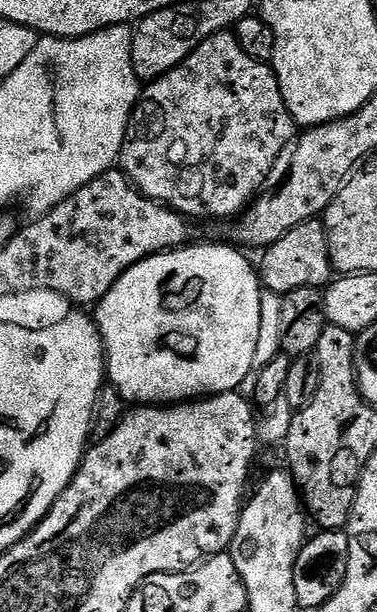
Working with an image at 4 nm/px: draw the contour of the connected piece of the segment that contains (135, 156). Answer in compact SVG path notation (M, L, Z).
M225 31L210 35L210 39L203 41L180 65L174 66L169 73L163 73L155 81L143 86L140 100L137 101L128 124L118 165L145 197L149 197L151 201L158 201L189 219L197 219L196 217L213 217L216 221L224 221L227 217L236 219L248 208L253 198L269 184L268 176L273 176L276 160L280 158L284 148L292 144L297 133L296 120L292 118L282 99L282 91L278 87L276 72L272 70L271 64L246 55L246 51L242 51L242 43L238 43L235 32Z

